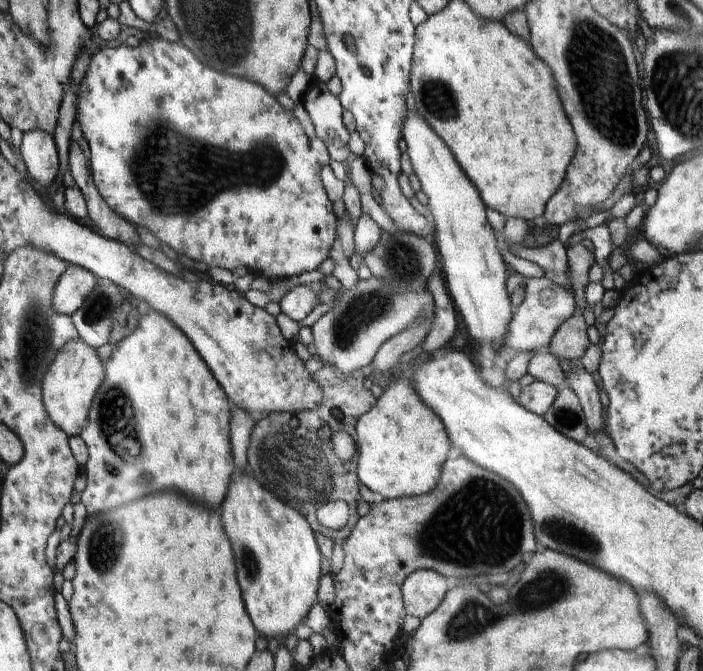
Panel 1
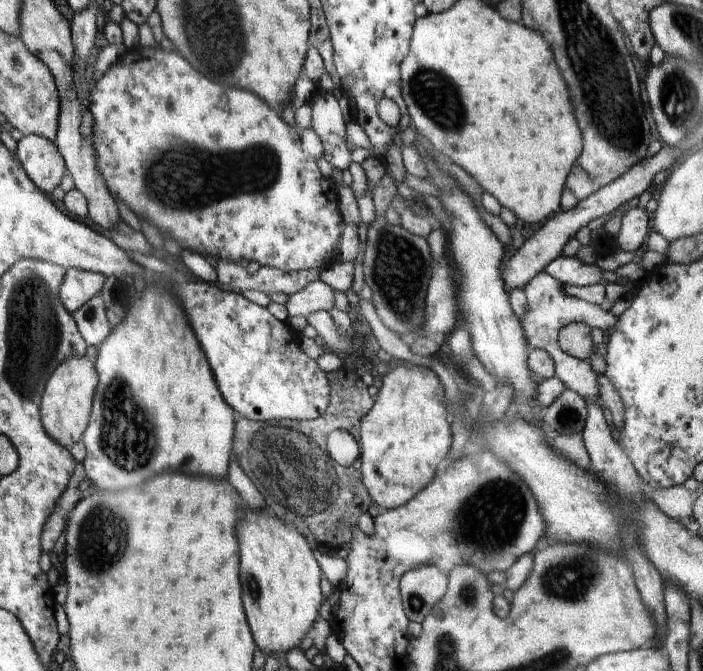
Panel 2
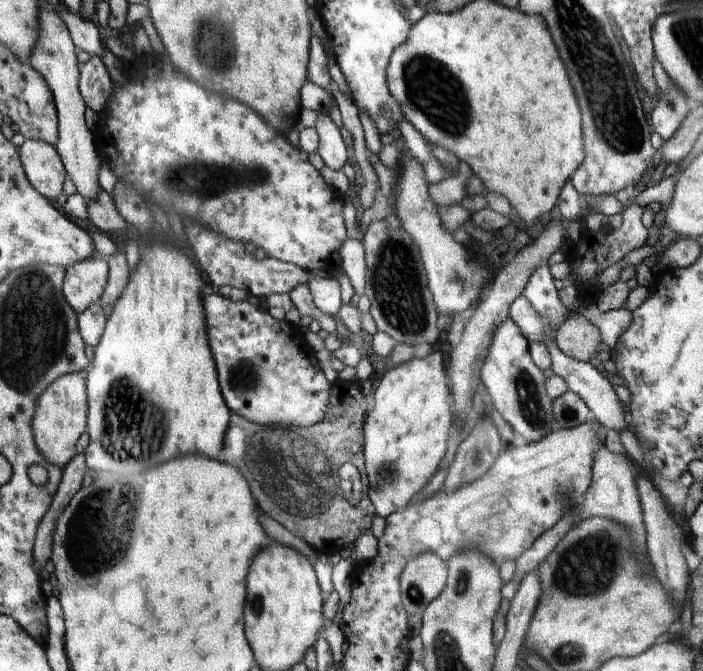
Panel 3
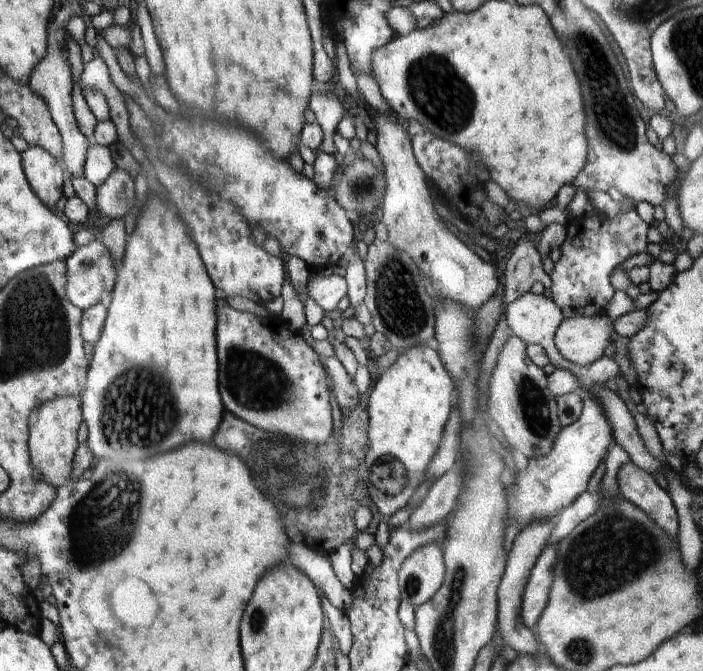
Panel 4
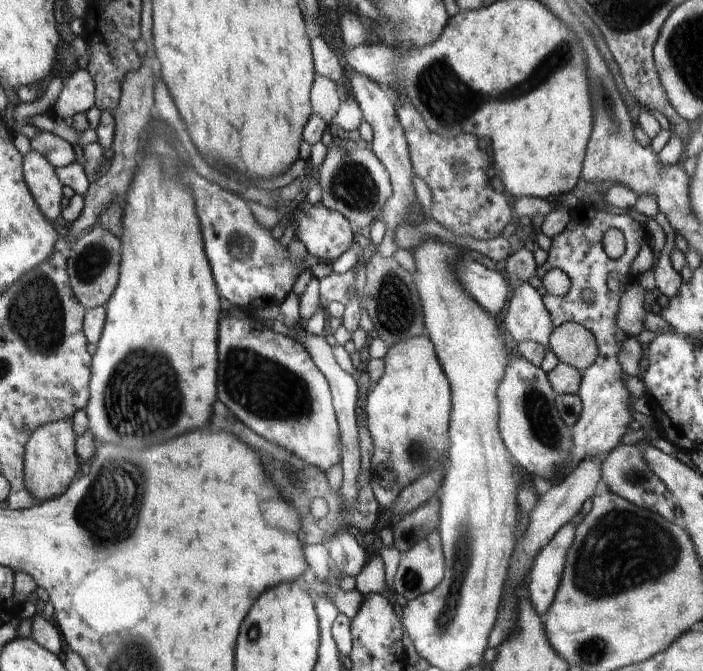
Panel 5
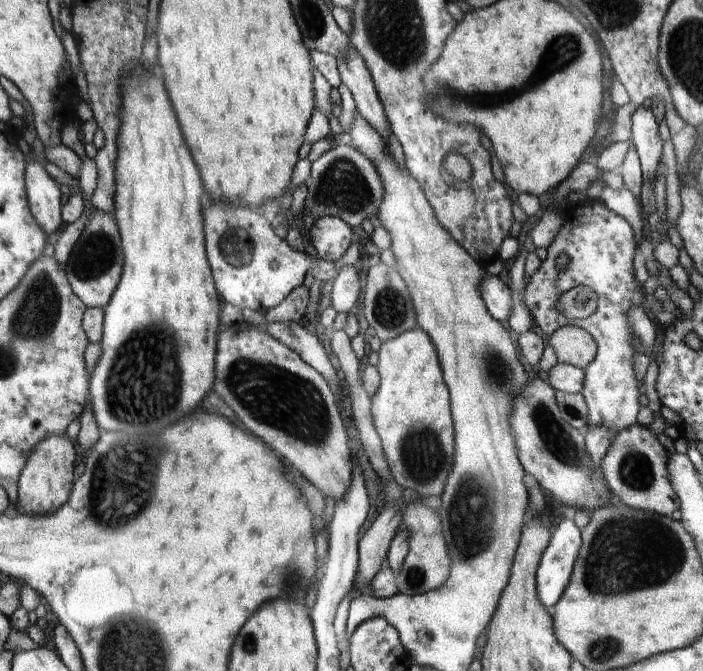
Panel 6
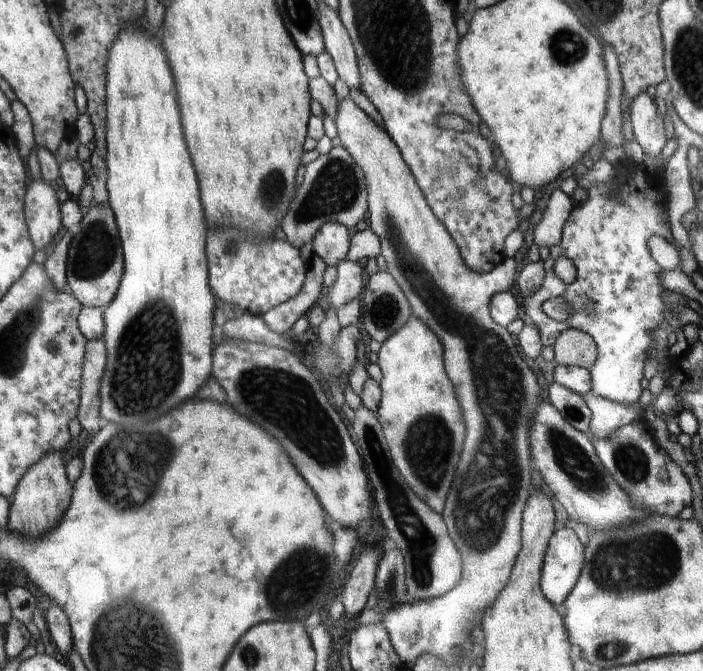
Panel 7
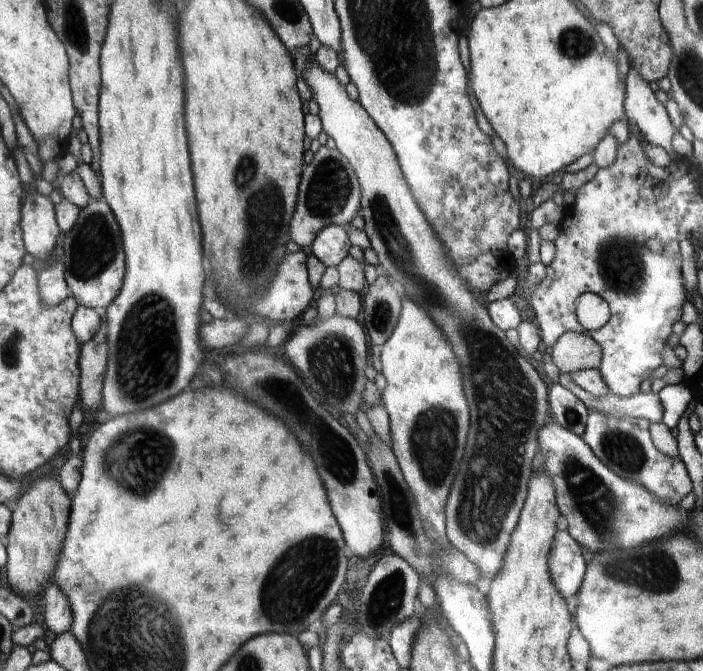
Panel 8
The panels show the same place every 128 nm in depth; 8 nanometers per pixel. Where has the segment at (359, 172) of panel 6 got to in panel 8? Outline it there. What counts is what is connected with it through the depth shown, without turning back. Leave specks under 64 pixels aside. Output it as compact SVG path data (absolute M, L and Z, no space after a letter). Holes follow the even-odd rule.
M322 145L313 154L312 162L304 165L300 178L298 202L290 224L292 240L302 250L310 250L316 235L328 225L349 226L350 221L361 210L361 186L355 170L345 156L334 147Z

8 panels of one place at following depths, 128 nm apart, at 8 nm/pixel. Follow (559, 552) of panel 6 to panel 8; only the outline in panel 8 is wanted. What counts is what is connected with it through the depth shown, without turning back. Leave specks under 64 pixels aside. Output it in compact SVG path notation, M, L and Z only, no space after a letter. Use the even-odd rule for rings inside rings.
M567 530L557 532L549 555L549 573L562 596L575 598L584 580L584 570L580 544Z

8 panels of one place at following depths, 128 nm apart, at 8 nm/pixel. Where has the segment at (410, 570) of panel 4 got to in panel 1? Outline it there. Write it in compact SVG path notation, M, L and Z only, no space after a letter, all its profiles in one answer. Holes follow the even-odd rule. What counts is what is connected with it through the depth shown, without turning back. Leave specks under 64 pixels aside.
M430 569L411 572L403 580L403 597L407 613L420 620L427 617L440 606L451 584L451 580Z

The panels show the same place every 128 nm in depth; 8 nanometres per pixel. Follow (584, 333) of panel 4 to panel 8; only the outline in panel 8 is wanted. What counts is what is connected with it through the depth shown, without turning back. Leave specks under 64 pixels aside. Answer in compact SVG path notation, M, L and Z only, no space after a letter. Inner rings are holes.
M565 332L553 346L550 357L562 373L598 369L602 364L601 346L582 332Z

